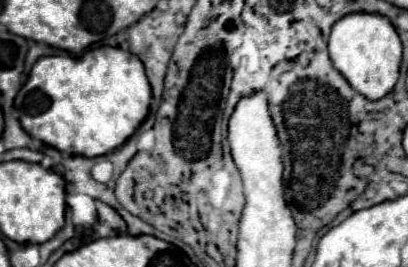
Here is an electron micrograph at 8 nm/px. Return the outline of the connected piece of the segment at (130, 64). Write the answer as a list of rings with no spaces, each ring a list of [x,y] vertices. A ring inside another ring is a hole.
[[[102,45],[80,55],[42,57],[16,95],[20,123],[42,143],[84,157],[100,157],[130,139],[150,107],[150,85],[142,61],[120,47]]]

